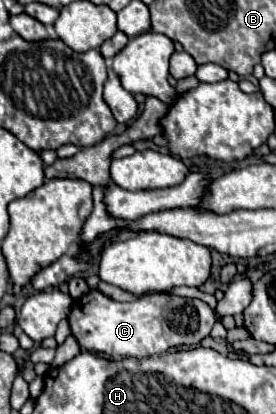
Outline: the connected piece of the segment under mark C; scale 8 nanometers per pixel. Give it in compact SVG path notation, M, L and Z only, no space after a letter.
M89 291L73 303L69 315L71 333L81 349L105 355L107 359L153 357L173 347L199 345L215 325L213 309L201 299L177 297L171 293L143 295L131 303L117 303L101 291Z

